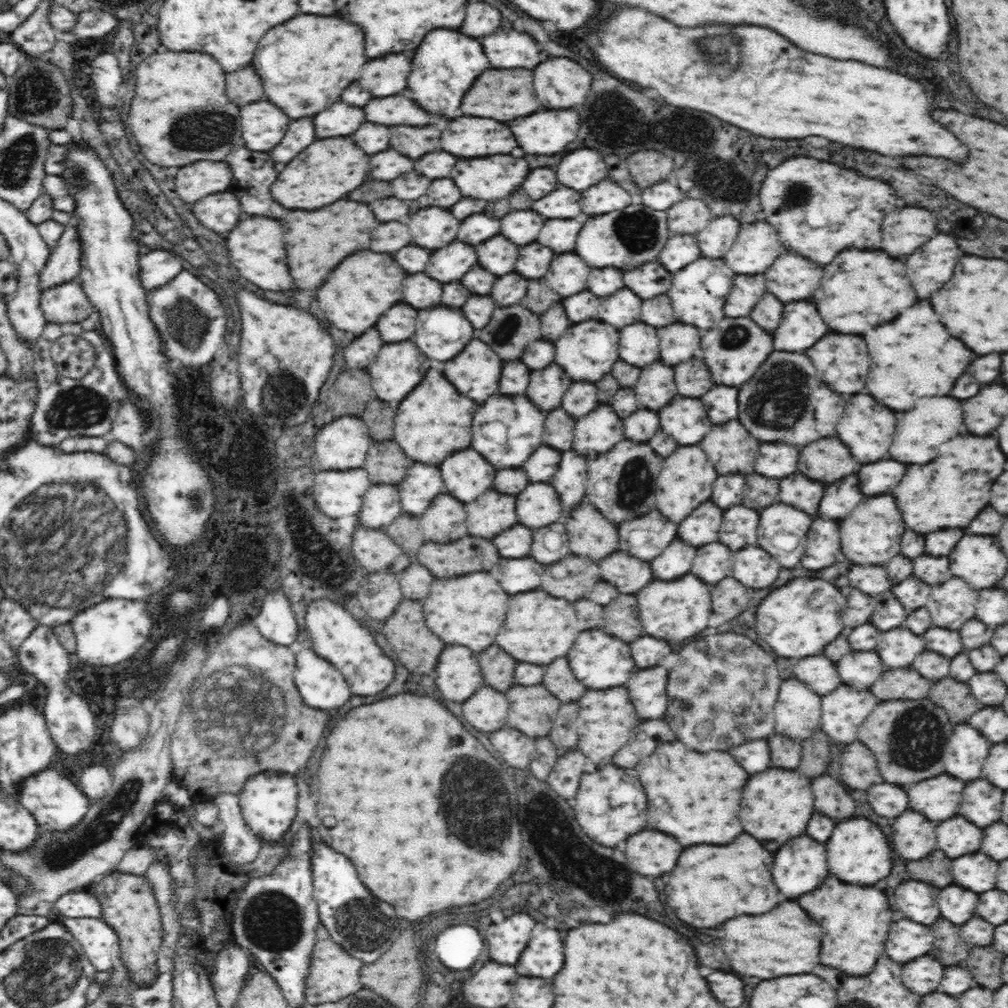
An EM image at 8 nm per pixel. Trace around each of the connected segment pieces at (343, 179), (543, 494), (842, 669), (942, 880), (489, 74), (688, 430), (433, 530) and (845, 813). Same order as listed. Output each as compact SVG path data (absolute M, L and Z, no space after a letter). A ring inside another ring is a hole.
M350 138L316 140L294 158L272 184L272 196L284 208L320 208L344 198L370 174L370 156Z
M528 484L528 488L516 496L516 514L524 526L548 526L562 516L560 498L550 484Z
M852 652L838 662L840 678L844 680L844 684L856 690L870 688L884 670L886 668L882 666L882 660L876 652Z
M934 850L920 860L908 860L906 868L908 868L910 880L928 882L940 888L950 886L954 882L952 880L952 860L940 850Z
M486 70L474 86L466 92L462 102L462 112L466 116L484 116L500 122L514 120L518 116L528 116L538 110L540 100L532 88L532 72L530 70Z
M676 398L664 406L660 410L660 424L682 446L698 444L702 440L700 436L710 428L702 402L694 398Z
M448 494L434 498L430 508L420 516L420 530L428 542L450 542L466 536L464 504Z
M818 776L812 782L814 806L830 818L848 818L856 810L856 802L846 791L847 787L830 776Z

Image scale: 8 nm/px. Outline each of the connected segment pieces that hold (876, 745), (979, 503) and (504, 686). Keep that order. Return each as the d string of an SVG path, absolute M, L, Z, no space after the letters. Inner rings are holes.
M890 700L882 702L858 728L858 740L874 752L880 774L892 784L914 784L944 774L942 750L952 734L946 712L932 700Z
M958 436L942 446L942 456L926 466L910 466L902 482L892 490L898 508L904 514L906 528L914 532L934 532L940 528L966 528L988 506L990 486L1004 472L1006 456L996 438L990 436ZM980 494L986 498L964 498Z
M496 644L486 648L478 656L480 656L480 668L486 684L492 684L492 688L506 692L510 684L514 684L516 660L510 654L506 654L502 648L498 648Z

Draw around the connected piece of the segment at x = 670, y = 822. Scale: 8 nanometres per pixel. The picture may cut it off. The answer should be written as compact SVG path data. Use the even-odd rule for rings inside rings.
M670 742L670 744L660 744L656 752L636 764L638 778L646 790L648 796L648 822L652 828L666 832L682 846L692 846L692 844L728 844L732 842L738 834L742 834L742 822L740 822L740 796L742 796L742 786L748 780L748 774L744 768L740 768L734 758L726 752L694 752L686 750L684 744L680 742Z

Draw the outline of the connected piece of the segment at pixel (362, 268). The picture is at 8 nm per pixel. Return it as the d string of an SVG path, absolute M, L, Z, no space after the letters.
M372 250L356 252L344 258L318 290L320 310L336 328L360 336L364 330L372 328L390 306L402 302L404 276L404 270L390 254L376 254Z

